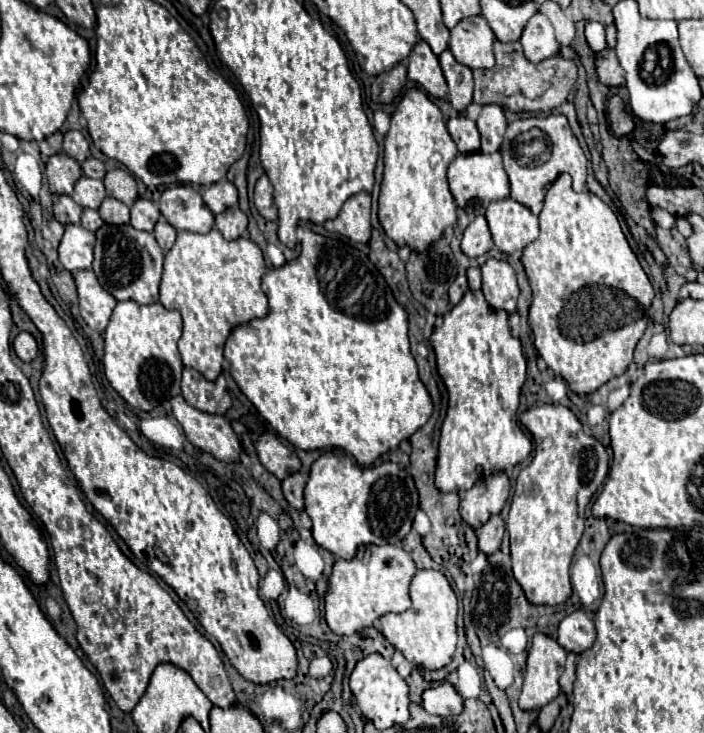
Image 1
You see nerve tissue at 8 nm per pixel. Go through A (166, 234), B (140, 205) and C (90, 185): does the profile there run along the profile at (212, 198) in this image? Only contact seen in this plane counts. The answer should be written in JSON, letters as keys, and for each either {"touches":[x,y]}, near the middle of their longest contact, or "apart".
{"A":"apart","B":"apart","C":"apart"}

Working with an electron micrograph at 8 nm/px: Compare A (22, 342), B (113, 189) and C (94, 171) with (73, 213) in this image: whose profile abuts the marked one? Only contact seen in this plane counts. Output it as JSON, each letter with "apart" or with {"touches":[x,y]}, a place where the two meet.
{"A":"apart","B":"apart","C":"apart"}

